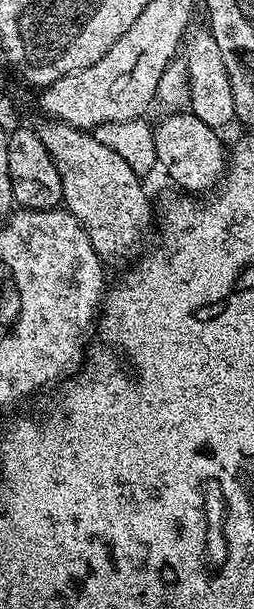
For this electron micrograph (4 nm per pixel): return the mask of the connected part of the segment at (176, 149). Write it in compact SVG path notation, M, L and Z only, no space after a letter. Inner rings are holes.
M171 111L168 112L165 116L160 119L159 122L154 122L153 128L155 131L155 146L157 147L157 162L161 166L161 169L164 169L165 172L168 173L169 176L172 177L173 180L176 181L177 184L183 188L182 192L187 195L203 195L206 189L214 190L216 186L218 186L224 172L225 172L225 141L223 145L223 141L218 132L212 129L209 126L206 126L200 119L197 119L197 115L191 113L190 111Z

